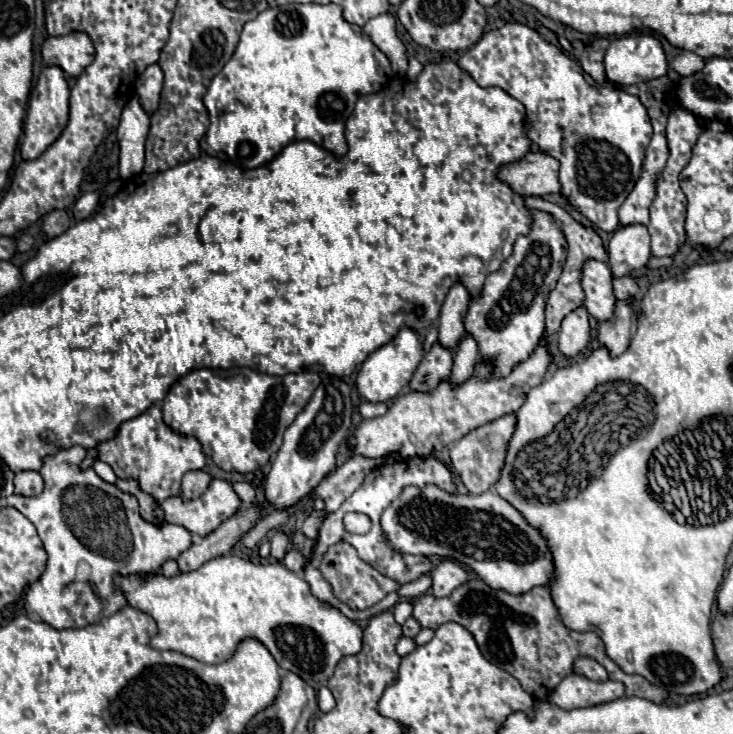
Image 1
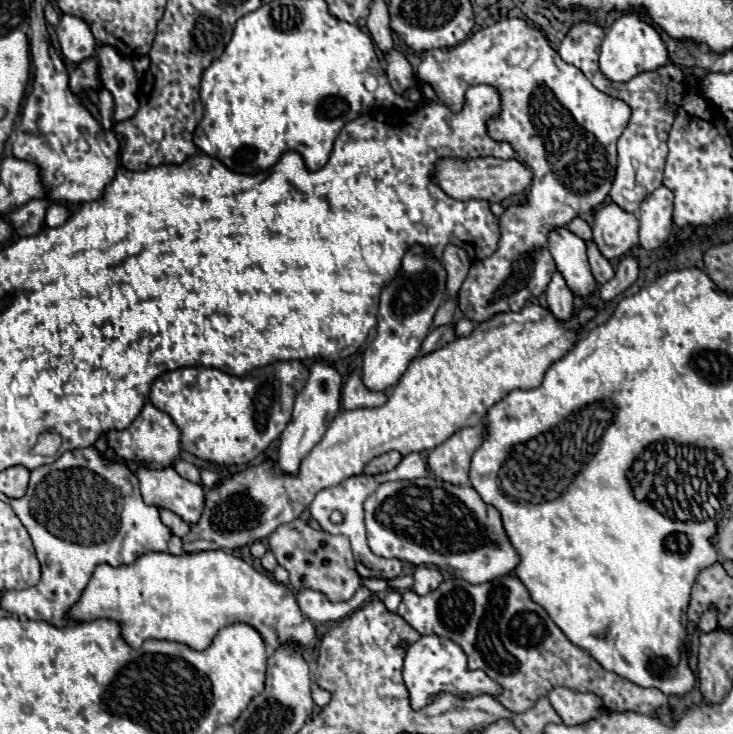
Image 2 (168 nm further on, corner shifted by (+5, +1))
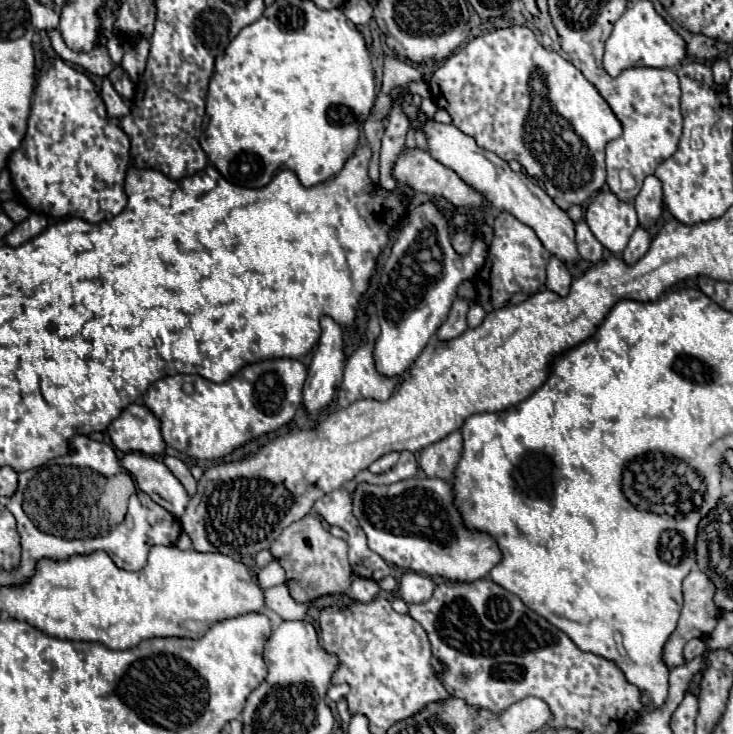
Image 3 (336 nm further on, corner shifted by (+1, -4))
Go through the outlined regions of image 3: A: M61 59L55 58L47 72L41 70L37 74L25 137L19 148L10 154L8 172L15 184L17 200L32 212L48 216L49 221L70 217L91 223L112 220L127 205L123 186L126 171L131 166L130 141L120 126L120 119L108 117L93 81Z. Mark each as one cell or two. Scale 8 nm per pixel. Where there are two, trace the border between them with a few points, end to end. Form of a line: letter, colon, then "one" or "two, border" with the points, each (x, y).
A: one

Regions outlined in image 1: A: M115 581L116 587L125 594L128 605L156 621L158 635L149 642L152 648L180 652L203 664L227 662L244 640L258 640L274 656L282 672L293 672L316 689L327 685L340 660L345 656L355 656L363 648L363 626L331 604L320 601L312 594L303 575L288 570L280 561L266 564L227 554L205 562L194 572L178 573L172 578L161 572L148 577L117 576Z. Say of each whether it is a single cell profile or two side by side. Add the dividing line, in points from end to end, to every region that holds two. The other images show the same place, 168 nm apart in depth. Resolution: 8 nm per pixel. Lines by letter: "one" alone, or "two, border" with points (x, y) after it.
A: one

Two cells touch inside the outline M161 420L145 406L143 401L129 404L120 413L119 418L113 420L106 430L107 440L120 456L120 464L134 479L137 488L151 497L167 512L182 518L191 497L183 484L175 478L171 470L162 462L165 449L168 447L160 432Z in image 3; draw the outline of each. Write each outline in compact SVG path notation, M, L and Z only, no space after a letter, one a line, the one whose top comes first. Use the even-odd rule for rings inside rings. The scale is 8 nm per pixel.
M143 401L129 404L106 430L107 440L119 455L139 452L162 458L168 447L160 432L161 420Z
M130 452L120 456L120 464L134 479L137 488L167 512L182 518L191 497L161 458Z

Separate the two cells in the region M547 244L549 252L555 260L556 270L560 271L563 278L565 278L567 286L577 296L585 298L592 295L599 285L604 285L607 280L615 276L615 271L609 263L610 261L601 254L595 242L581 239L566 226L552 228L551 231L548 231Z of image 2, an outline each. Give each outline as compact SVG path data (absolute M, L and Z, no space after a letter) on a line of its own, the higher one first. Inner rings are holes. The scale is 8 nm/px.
M563 226L548 231L547 244L556 270L563 275L573 294L584 298L592 295L599 284L592 278L588 266L585 240Z
M592 240L585 241L588 266L591 268L592 278L595 279L597 284L604 285L607 280L615 276L615 271L610 261L601 254L597 245Z

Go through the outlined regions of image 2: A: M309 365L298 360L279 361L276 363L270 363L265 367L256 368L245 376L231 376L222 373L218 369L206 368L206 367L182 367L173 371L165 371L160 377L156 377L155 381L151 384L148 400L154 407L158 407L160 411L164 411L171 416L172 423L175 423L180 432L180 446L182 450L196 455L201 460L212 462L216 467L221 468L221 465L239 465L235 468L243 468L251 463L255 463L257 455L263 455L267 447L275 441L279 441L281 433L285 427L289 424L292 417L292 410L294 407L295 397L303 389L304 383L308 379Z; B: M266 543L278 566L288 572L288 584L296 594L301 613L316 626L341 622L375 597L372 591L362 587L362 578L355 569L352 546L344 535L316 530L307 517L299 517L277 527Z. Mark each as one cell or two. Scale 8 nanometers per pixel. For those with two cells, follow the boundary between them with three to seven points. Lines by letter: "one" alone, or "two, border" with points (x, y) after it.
A: one
B: two, border (361, 587), (347, 599), (332, 600), (321, 591), (307, 587), (295, 593)

